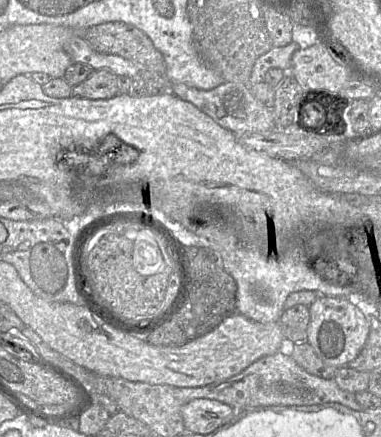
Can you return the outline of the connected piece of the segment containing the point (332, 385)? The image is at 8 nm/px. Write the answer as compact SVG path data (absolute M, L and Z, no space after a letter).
M281 352L261 357L237 375L200 387L176 387L174 397L182 405L193 399L206 398L220 401L232 408L246 410L264 409L270 406L310 406L336 402L355 411L365 408L357 402L355 394L341 389L333 379L324 379L308 373L291 356Z

